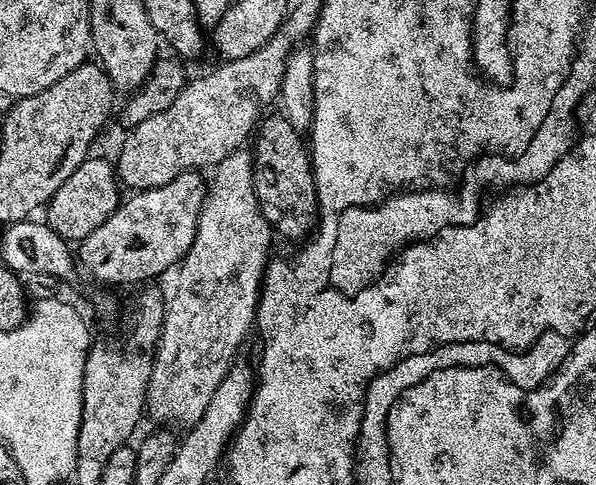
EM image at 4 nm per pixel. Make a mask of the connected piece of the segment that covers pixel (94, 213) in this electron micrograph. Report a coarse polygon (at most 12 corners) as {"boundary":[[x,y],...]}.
{"boundary":[[80,163],[46,205],[70,242],[88,237],[120,203],[113,163]]}

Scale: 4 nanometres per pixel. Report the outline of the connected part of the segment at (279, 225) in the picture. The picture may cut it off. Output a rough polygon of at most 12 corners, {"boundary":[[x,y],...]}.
{"boundary":[[276,114],[259,125],[260,212],[304,242],[320,203],[301,133]]}

